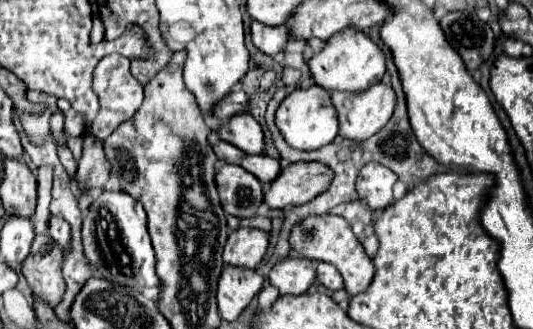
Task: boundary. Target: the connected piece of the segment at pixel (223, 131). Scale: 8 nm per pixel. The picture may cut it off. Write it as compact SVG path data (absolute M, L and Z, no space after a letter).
M250 113L232 115L226 125L220 125L216 129L216 133L222 141L228 141L228 143L236 145L238 149L242 149L250 155L256 155L256 153L264 151L262 127L258 125L258 121Z

